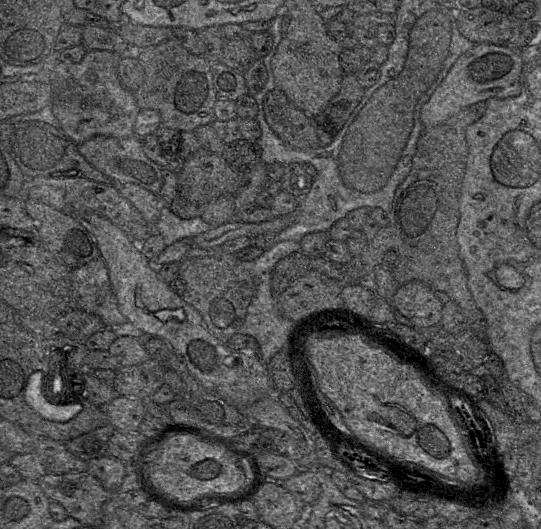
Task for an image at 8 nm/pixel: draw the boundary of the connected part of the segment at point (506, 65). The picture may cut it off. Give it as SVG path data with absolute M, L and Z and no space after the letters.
M505 44L473 45L456 60L441 84L422 106L420 119L423 128L436 126L463 109L489 98L518 96L521 92L519 78L523 65L520 50L513 50Z

